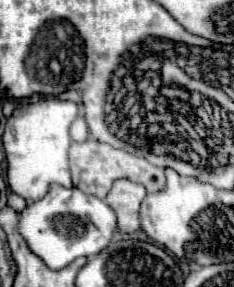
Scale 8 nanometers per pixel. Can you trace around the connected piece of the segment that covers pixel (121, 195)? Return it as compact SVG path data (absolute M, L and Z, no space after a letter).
M119 179L113 183L109 195L107 195L107 205L115 209L117 215L117 227L121 233L135 233L139 229L139 205L147 191L143 185Z

